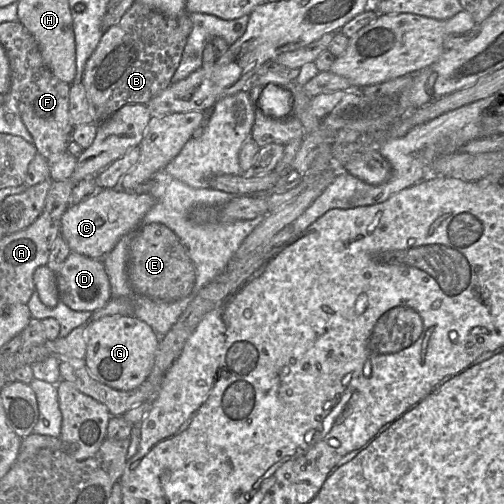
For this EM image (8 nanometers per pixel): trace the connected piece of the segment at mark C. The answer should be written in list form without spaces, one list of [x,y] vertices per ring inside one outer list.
[[[99,189],[87,200],[68,207],[61,218],[60,235],[71,251],[102,259],[124,235],[140,225],[154,203],[154,198],[148,192],[139,195],[122,189]]]

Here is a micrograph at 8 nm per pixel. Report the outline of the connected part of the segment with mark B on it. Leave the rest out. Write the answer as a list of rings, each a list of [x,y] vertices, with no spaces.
[[[135,1],[119,23],[111,26],[84,69],[82,84],[96,123],[102,123],[126,104],[145,104],[171,83],[179,67],[193,24],[189,14],[175,18]]]

